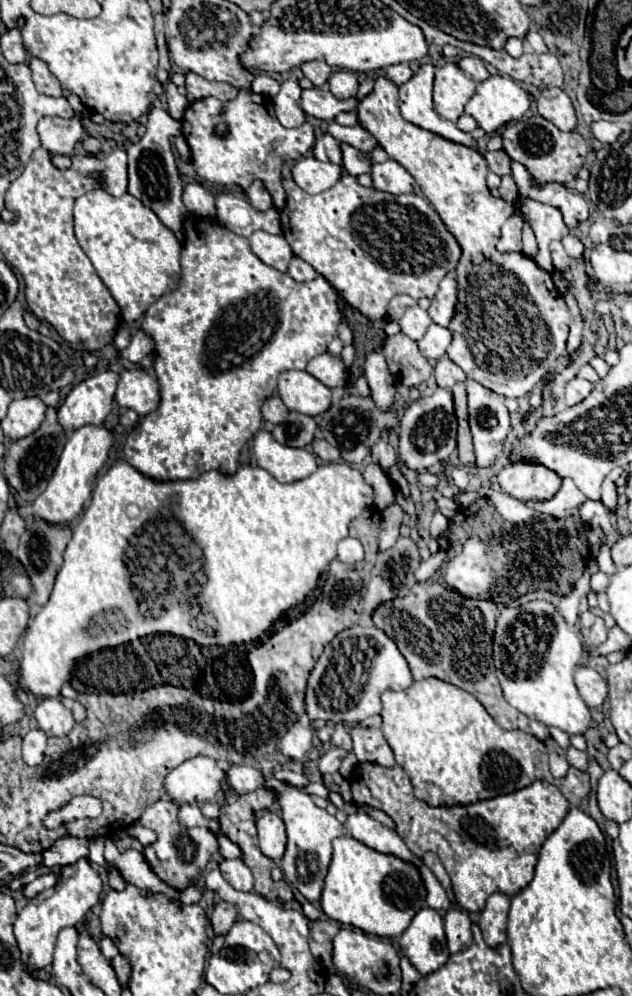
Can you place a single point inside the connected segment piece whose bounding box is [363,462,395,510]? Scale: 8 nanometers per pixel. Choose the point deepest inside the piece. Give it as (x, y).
(384, 492)

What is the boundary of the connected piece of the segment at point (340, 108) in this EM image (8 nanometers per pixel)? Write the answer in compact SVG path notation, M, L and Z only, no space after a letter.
M311 88L303 90L299 98L299 106L305 114L319 120L333 120L339 112L355 112L359 100L337 100L327 88Z

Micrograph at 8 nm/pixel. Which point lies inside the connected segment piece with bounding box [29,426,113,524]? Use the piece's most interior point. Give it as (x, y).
(70, 487)

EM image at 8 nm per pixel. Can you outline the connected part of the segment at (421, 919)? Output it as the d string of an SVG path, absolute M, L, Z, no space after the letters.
M423 908L399 938L399 950L425 976L449 960L443 918L437 910Z

